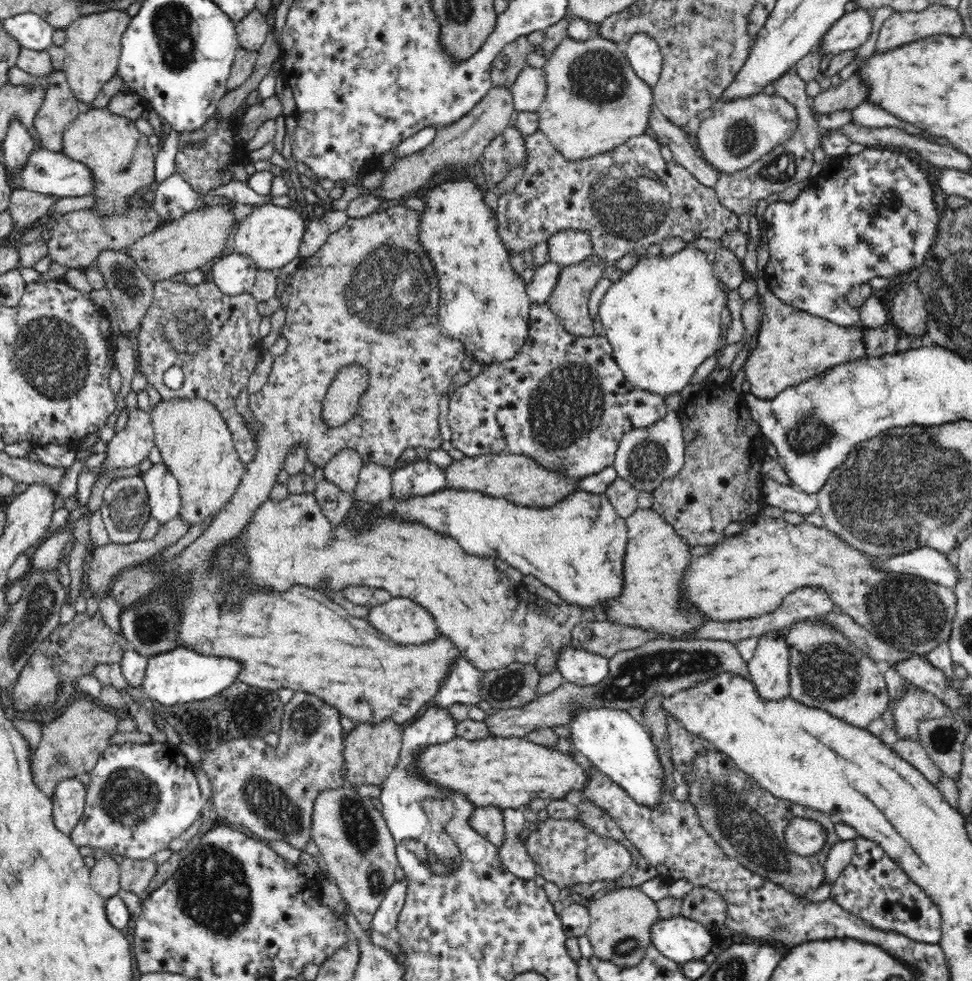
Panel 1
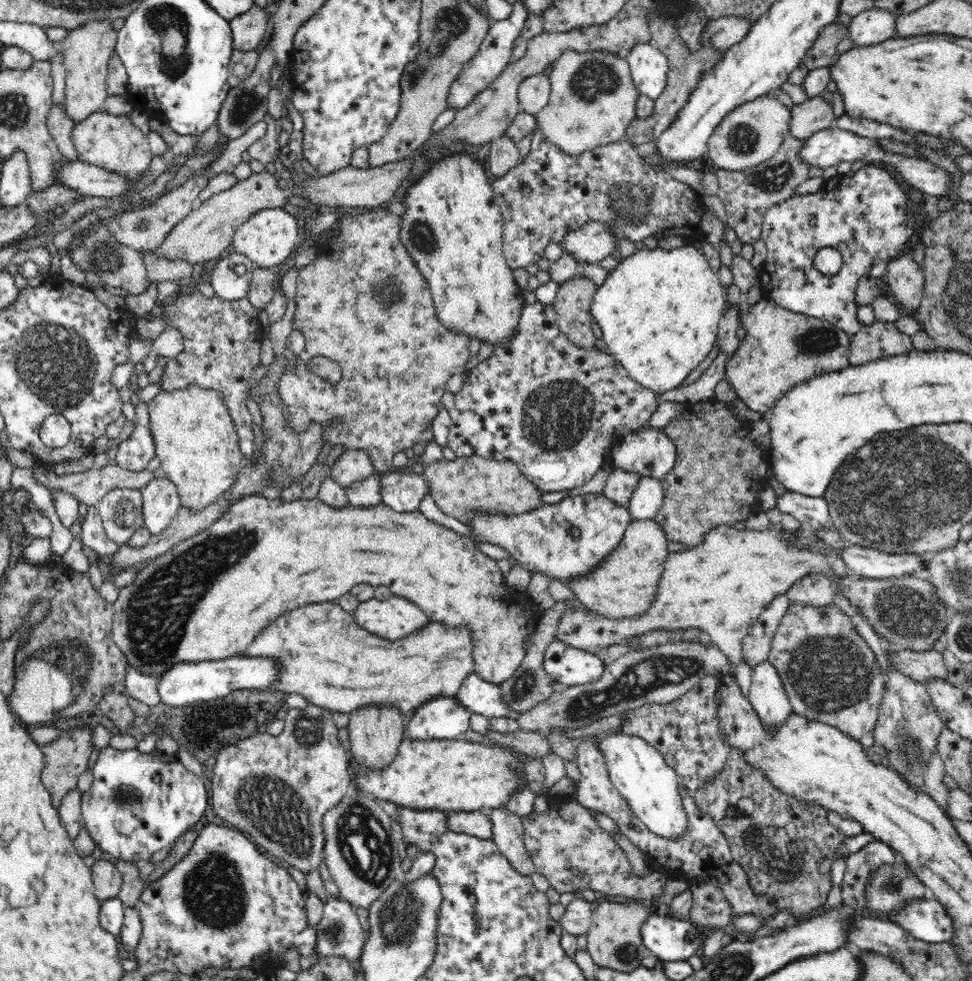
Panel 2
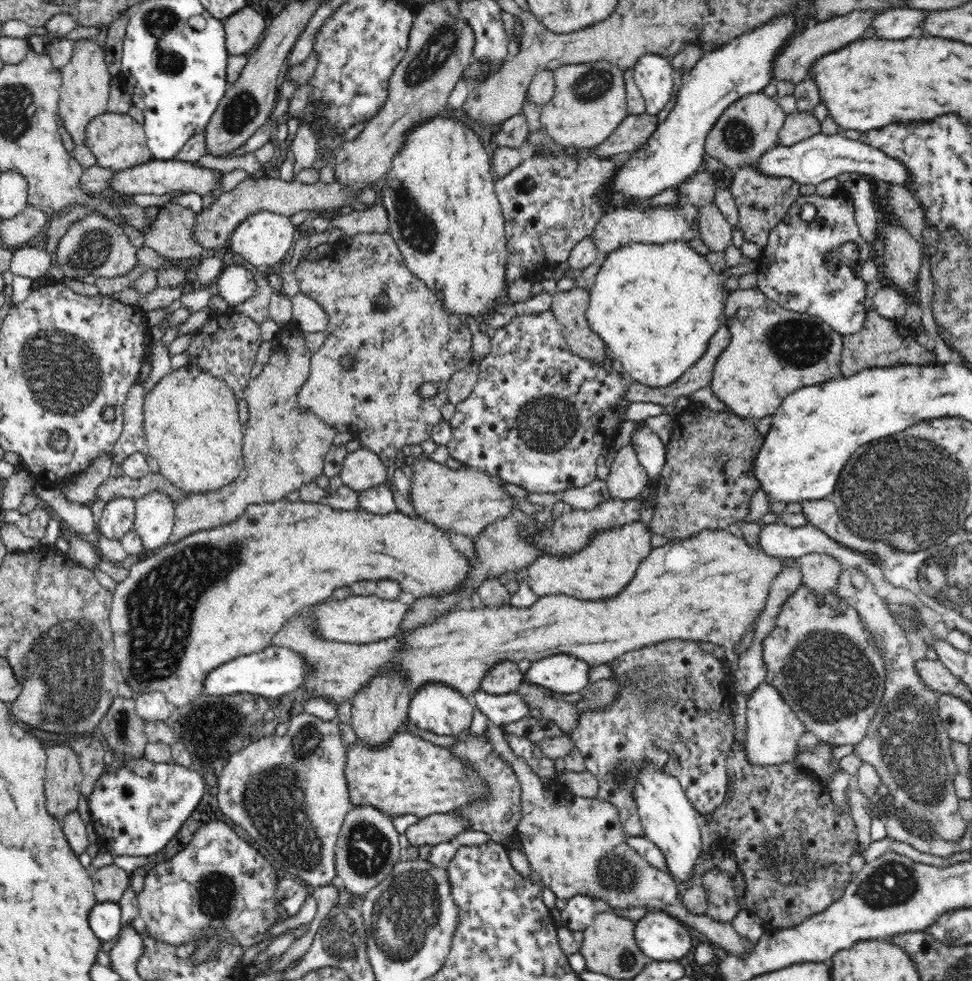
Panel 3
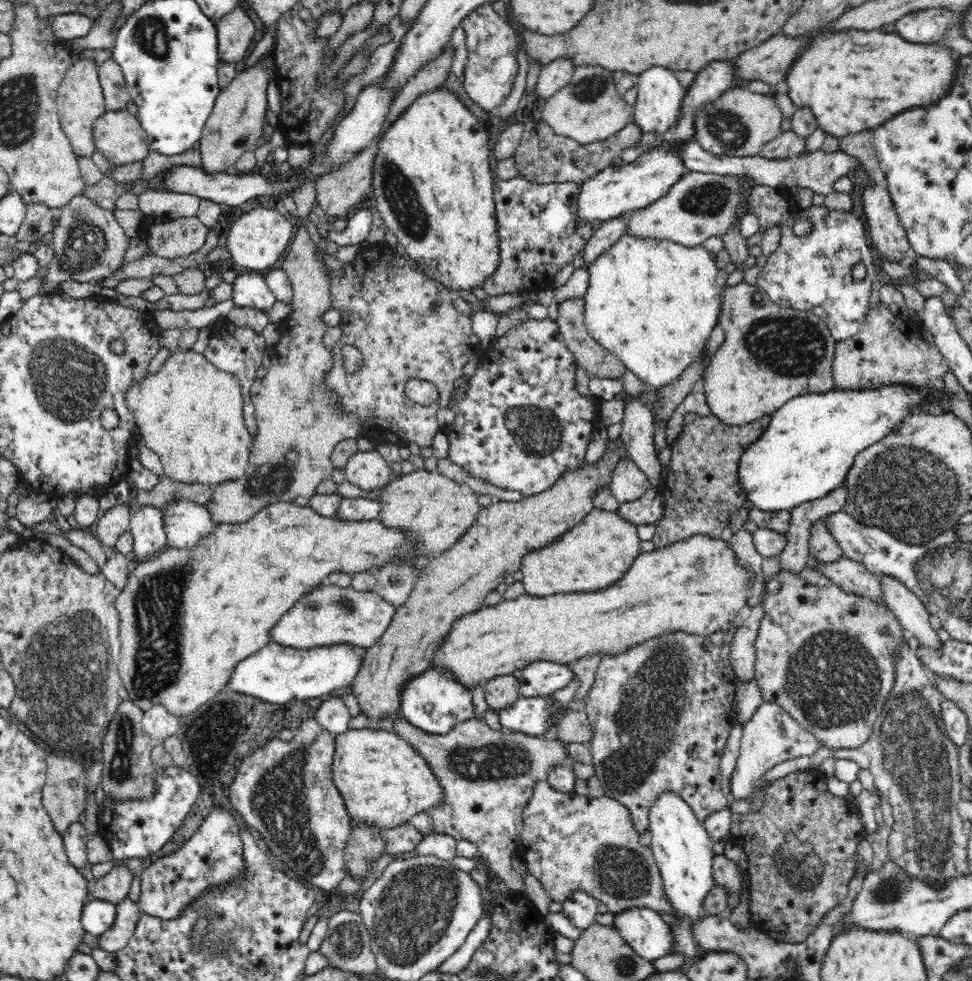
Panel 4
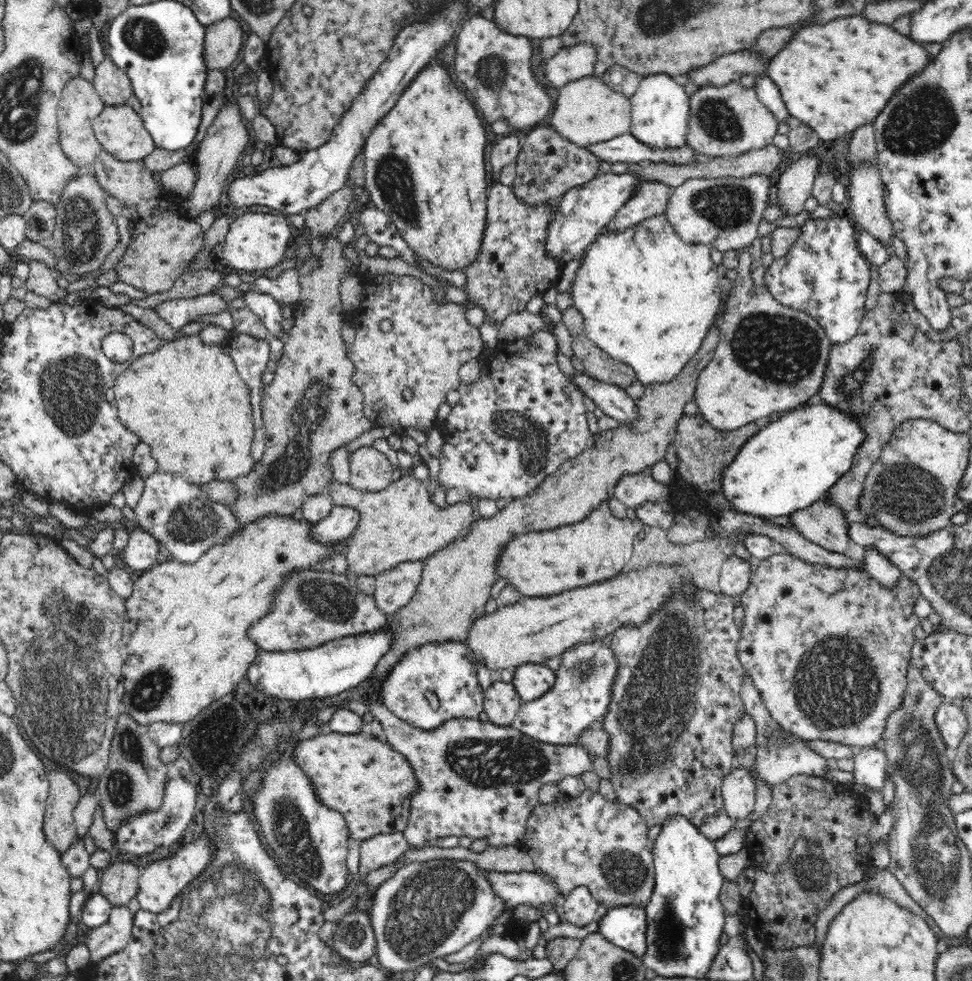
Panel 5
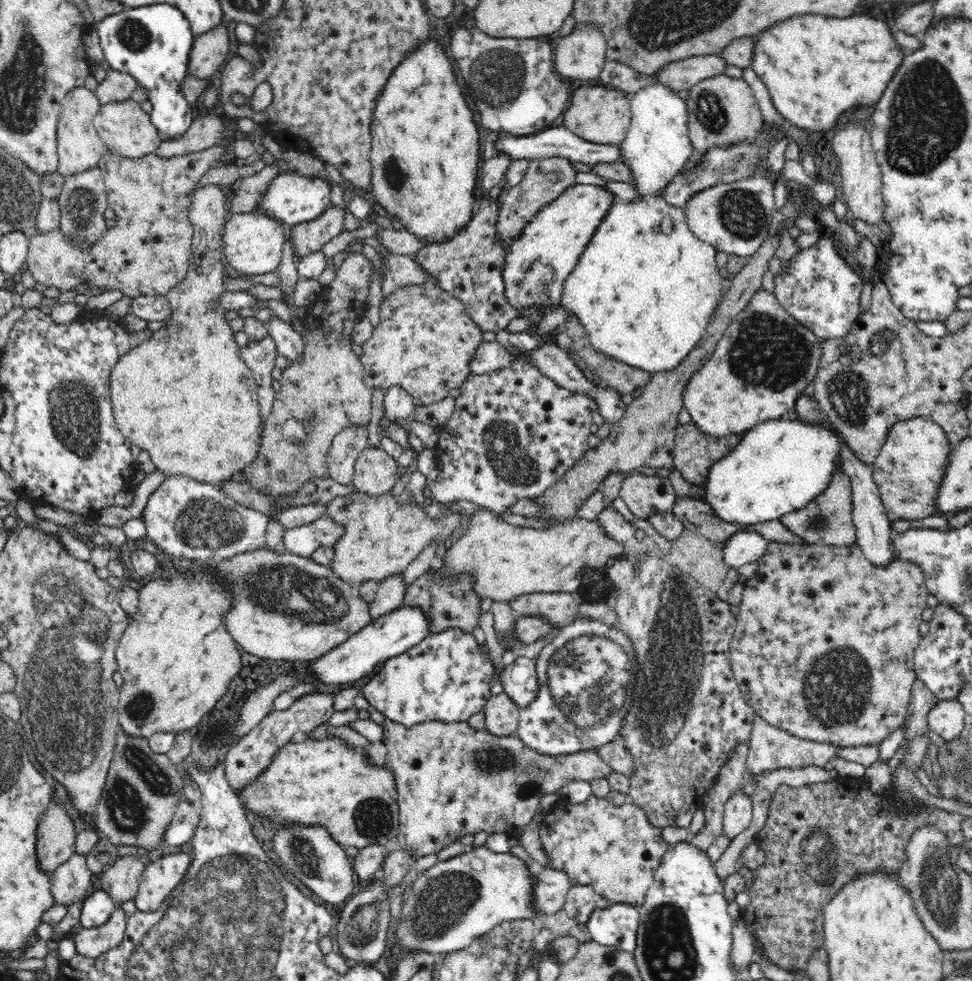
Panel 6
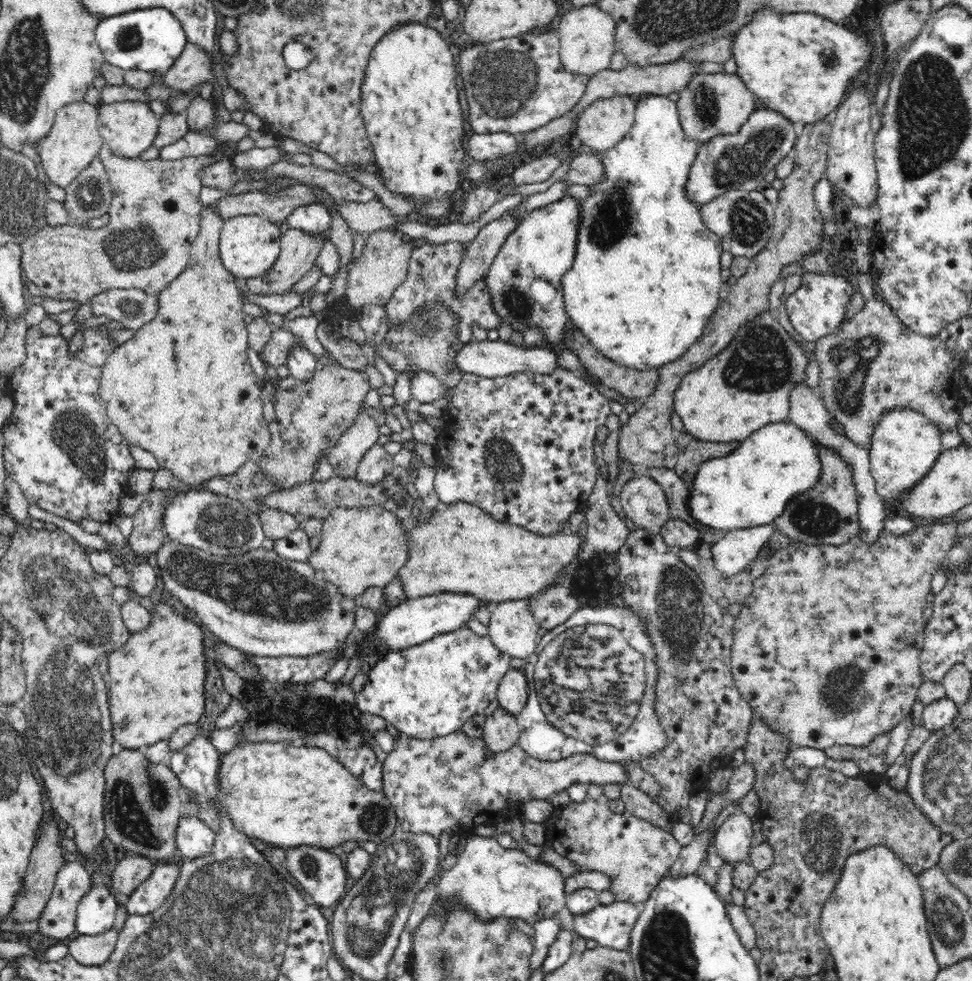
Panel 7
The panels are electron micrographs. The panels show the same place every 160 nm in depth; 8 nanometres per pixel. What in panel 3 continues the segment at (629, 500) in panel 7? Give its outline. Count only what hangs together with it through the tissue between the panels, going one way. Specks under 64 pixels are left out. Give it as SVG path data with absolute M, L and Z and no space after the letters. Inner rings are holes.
M628 446L617 450L606 478L612 499L630 500L641 496L649 485L646 470L638 462L634 448Z

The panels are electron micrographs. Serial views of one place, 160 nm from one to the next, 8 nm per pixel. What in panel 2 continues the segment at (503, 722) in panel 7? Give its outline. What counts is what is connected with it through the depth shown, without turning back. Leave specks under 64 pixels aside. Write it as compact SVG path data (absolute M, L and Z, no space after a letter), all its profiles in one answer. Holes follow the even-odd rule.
M250 495L242 497L236 501L222 518L213 522L206 530L200 534L186 538L183 542L173 546L165 554L158 556L136 569L134 581L119 589L117 599L113 602L114 616L112 624L112 640L116 646L126 655L128 666L140 671L142 674L152 675L161 678L176 663L197 663L202 661L217 661L230 658L236 655L244 655L245 650L255 641L255 638L276 620L278 616L294 610L296 607L303 607L308 603L323 603L340 598L342 594L349 592L357 584L370 584L373 587L380 585L387 586L394 595L408 599L416 603L432 618L433 621L441 622L447 626L467 626L473 632L473 657L475 673L485 682L490 682L495 686L502 686L524 660L526 650L524 649L524 639L529 638L535 628L537 616L531 615L533 609L528 595L519 597L518 592L511 590L504 584L504 577L496 561L490 559L486 554L482 554L474 542L448 529L443 525L436 524L429 520L420 510L398 512L392 507L380 502L376 506L357 507L354 505L328 506L320 499L300 499L297 501L284 501L281 498L268 499L262 495Z

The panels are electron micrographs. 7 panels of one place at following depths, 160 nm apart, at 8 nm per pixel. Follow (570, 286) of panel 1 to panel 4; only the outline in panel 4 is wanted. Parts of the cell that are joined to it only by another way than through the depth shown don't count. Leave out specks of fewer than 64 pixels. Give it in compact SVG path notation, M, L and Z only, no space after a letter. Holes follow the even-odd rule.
M583 298L570 299L558 305L557 325L568 350L590 376L622 379L628 371L625 364L588 334L583 314Z

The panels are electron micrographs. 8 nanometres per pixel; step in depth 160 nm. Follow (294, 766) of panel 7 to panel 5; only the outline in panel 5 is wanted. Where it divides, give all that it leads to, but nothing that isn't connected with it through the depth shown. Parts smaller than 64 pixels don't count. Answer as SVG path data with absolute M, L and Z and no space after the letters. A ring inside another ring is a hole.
M328 730L298 741L288 753L304 771L320 803L342 814L348 825L348 838L362 842L377 834L402 833L406 828L416 777L410 763L388 743L372 737L368 731L340 734Z

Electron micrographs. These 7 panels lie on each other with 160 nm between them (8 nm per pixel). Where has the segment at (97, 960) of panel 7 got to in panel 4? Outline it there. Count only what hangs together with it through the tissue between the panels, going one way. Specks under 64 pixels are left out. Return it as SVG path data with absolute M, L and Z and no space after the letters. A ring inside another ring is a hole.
M126 899L116 905L115 920L111 928L97 938L99 950L118 953L123 950L135 934L142 911L132 900Z

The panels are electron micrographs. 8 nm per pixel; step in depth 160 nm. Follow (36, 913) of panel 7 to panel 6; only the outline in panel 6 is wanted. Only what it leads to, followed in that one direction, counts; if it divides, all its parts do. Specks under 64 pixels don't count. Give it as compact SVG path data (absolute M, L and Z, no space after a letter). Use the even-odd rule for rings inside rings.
M57 797L51 799L40 817L35 835L38 869L51 878L56 867L64 864L75 853L77 835L74 822Z

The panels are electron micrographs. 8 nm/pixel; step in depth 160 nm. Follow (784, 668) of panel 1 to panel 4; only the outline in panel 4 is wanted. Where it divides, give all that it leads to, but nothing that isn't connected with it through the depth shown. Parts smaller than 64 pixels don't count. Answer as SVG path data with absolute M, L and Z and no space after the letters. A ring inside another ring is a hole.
M766 701L758 710L755 710L752 718L743 726L741 737L740 756L728 780L732 800L752 798L754 792L760 788L762 776L776 764L790 760L790 758L798 758L798 756L812 756L822 747L821 742L812 733L804 730L804 727L800 727L796 719L792 719L776 703Z

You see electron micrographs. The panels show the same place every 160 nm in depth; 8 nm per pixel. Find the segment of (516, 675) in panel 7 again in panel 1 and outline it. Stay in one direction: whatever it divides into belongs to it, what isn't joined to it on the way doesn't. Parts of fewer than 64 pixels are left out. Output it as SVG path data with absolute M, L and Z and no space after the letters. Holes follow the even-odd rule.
M568 644L562 646L556 654L555 670L567 682L592 687L606 678L609 673L609 659Z

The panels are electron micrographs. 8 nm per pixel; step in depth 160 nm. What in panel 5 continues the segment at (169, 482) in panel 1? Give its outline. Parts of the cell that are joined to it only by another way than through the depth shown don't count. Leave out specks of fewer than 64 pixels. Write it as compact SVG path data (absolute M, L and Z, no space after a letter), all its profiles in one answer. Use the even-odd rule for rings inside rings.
M136 526L129 534L129 542L123 549L122 564L130 566L134 571L148 570L156 564L159 553L159 543L148 531Z

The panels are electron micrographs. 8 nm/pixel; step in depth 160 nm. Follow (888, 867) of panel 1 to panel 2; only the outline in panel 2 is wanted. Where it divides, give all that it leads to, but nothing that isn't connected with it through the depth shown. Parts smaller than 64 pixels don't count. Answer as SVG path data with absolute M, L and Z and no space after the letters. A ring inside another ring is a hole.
M874 841L849 855L841 884L844 905L850 905L854 909L862 909L865 906L866 882L880 864L894 864L896 858L892 850L893 848L886 843ZM934 898L908 904L896 918L892 918L892 923L906 929L912 937L932 944L950 943L956 936L954 919Z

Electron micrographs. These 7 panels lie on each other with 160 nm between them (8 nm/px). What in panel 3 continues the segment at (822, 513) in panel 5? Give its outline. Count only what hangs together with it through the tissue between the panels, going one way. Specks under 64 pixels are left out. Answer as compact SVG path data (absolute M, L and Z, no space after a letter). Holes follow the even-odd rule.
M809 553L798 561L803 583L820 595L834 590L844 568L836 557L823 553Z

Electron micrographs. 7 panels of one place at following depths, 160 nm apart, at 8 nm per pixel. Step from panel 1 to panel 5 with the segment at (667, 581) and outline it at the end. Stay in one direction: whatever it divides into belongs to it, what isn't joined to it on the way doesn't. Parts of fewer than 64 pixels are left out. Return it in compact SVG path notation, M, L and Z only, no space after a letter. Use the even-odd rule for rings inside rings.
M606 498L580 522L514 536L496 560L496 580L504 578L506 586L512 585L526 597L551 597L602 582L627 569L642 525L642 521L614 517L609 509L609 498Z

